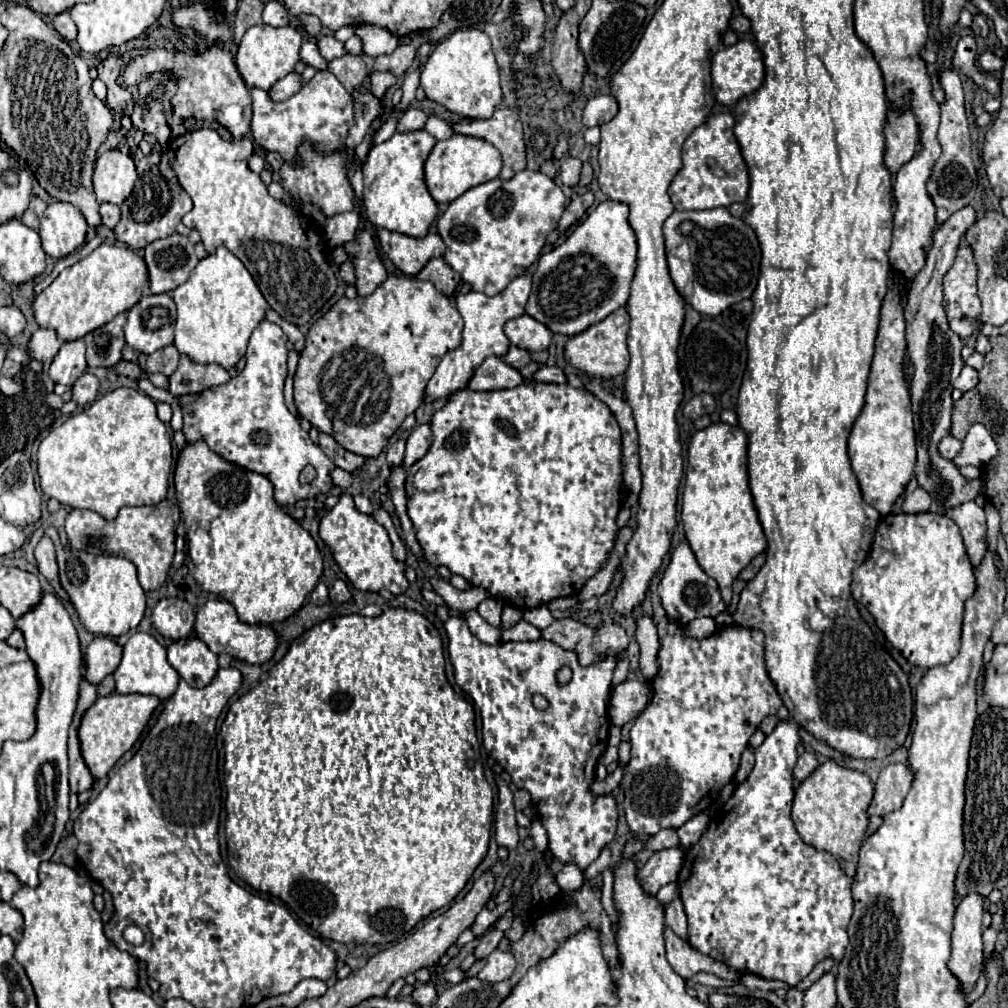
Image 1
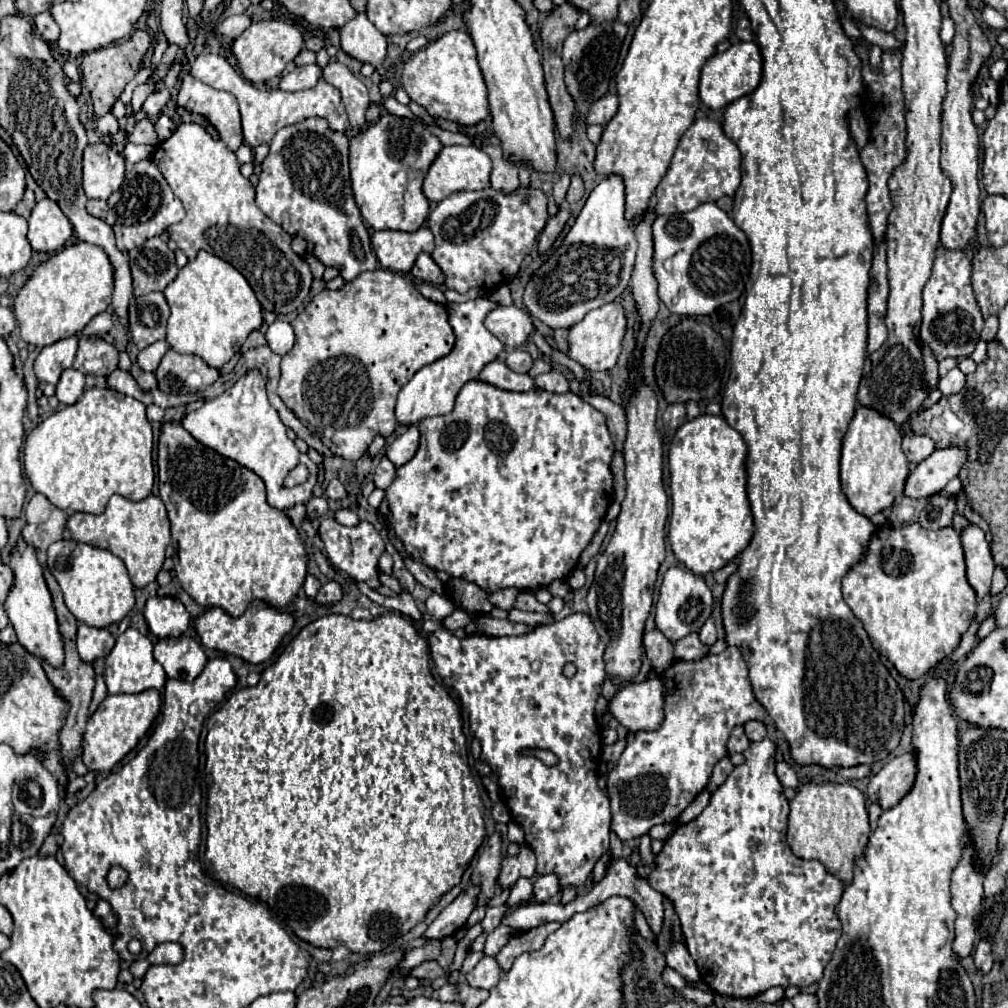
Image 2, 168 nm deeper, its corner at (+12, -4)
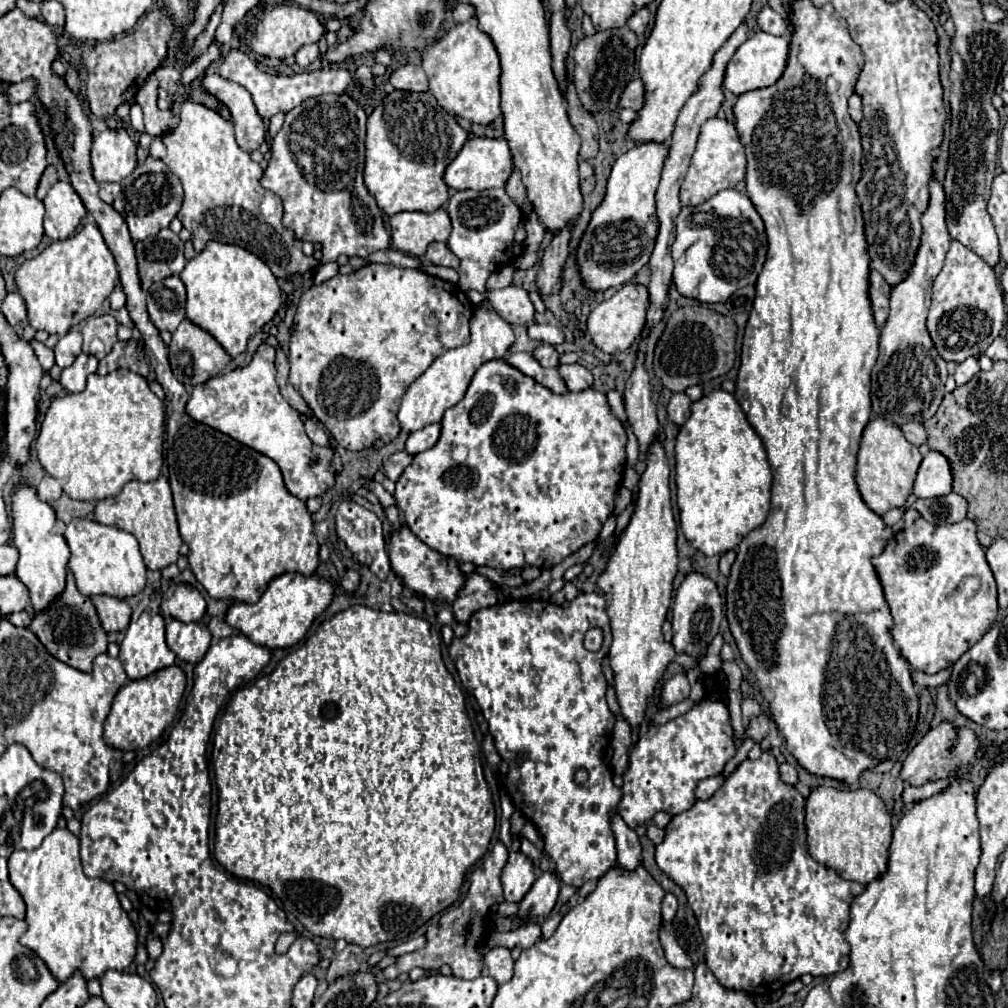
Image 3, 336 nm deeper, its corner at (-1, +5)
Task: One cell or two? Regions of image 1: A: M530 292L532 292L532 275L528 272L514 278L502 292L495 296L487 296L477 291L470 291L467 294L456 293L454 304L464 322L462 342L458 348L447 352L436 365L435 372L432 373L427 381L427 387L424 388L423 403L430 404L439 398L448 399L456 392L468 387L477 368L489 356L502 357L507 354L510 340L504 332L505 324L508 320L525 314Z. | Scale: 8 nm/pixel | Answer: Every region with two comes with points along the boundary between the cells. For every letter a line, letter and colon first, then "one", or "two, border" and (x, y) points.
A: one

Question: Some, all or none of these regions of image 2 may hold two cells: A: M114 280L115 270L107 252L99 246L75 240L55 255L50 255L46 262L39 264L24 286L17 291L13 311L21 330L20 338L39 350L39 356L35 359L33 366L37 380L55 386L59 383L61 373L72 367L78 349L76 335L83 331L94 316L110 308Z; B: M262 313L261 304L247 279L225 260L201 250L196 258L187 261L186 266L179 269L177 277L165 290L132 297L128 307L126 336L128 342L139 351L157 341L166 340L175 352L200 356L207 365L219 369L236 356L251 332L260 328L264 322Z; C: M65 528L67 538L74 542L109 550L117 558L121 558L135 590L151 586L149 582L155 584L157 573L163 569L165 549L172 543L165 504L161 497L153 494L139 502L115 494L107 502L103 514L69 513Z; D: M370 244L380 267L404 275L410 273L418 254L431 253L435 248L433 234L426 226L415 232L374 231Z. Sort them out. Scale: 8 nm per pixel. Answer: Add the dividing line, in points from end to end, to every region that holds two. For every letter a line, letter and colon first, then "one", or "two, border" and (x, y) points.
A: two, border (75, 335), (59, 339), (39, 350)
B: two, border (163, 291), (162, 293), (169, 309), (165, 325), (166, 339)
C: one
D: one

